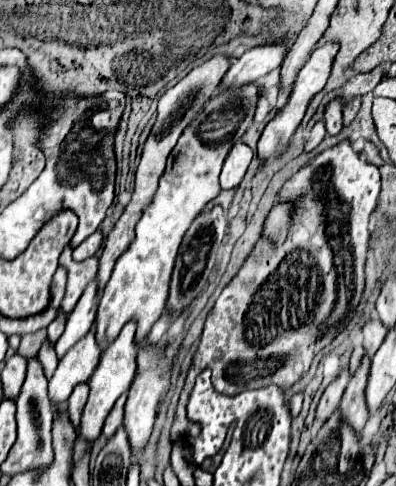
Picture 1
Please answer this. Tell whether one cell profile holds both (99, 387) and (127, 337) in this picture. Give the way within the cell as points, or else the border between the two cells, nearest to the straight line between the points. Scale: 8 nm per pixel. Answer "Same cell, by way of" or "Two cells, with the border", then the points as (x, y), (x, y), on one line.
Same cell, by way of (107, 365)

